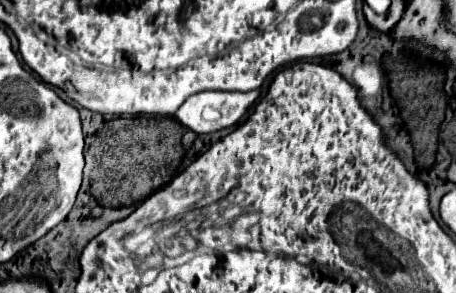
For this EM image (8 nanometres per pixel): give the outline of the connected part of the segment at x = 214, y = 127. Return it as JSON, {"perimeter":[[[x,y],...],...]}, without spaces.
{"perimeter":[[[204,91],[192,95],[176,111],[176,117],[182,125],[192,129],[194,133],[214,133],[236,125],[258,97],[260,91],[248,91],[248,93]]]}

